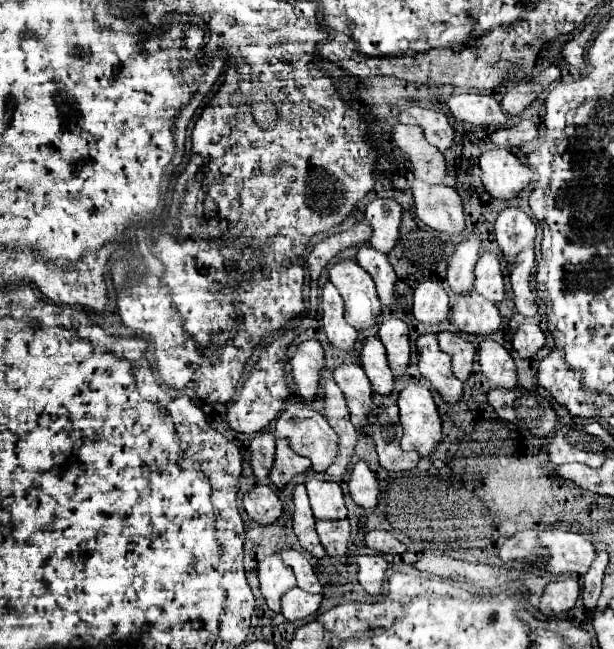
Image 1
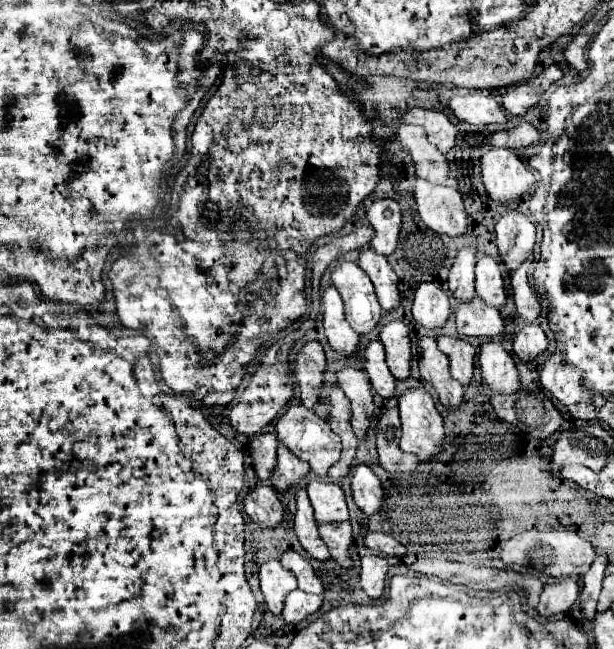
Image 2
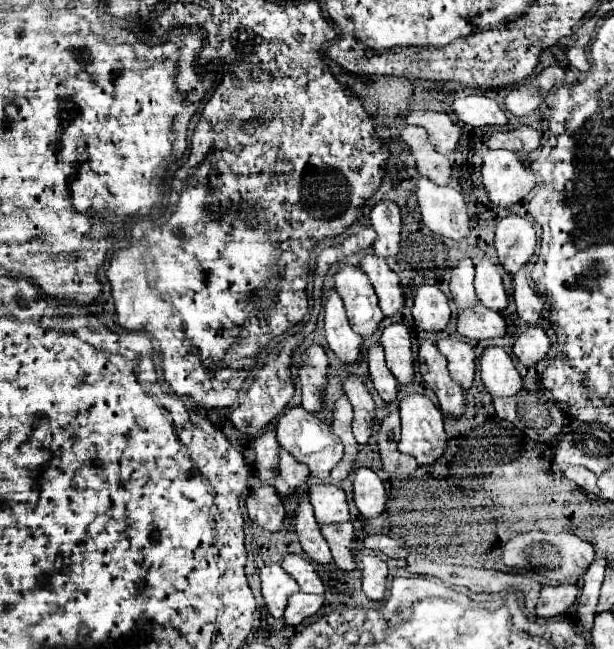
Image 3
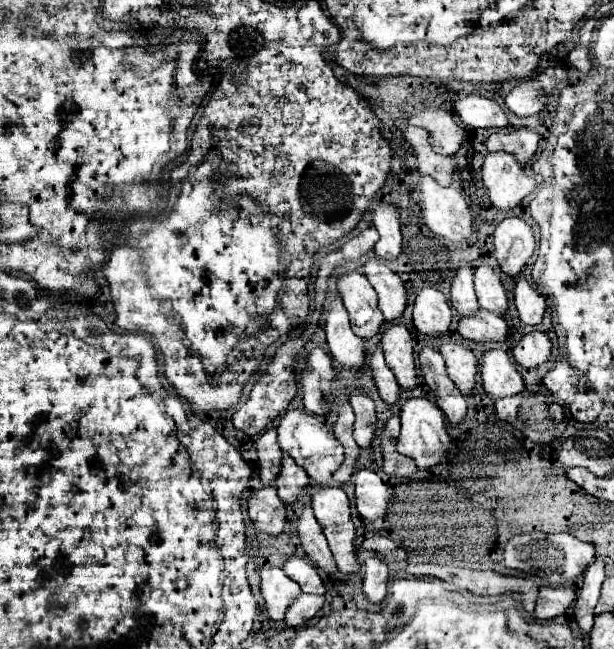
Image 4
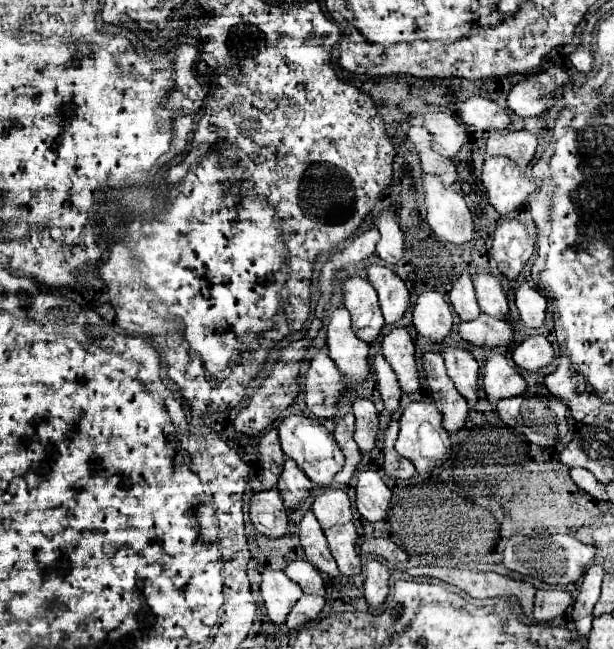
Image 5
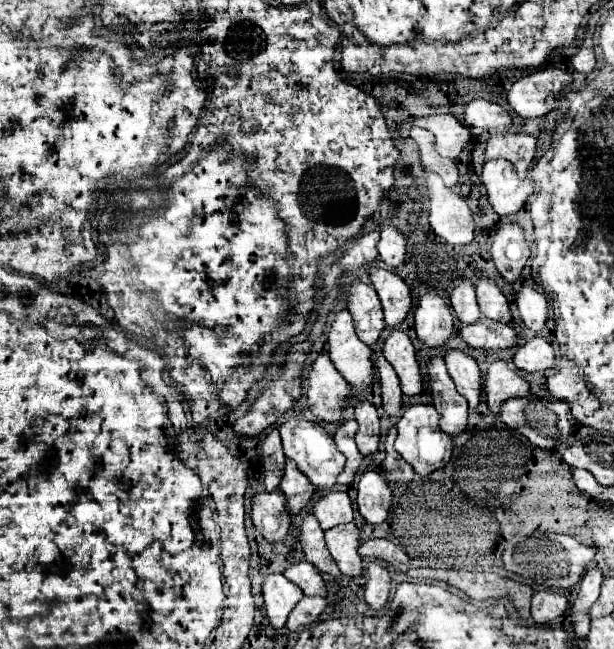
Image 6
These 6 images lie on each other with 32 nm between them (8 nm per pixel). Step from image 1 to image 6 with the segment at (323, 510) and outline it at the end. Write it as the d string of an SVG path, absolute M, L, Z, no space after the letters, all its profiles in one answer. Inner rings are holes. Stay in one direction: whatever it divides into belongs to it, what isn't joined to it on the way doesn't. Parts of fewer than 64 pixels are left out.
M328 492L314 506L314 516L322 530L330 530L338 524L354 520L354 508L346 492Z

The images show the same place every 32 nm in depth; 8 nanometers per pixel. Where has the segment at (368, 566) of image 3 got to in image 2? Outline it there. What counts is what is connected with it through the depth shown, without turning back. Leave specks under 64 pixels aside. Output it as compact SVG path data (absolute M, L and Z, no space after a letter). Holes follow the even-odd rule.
M362 556L360 558L360 584L370 598L380 598L384 594L388 574L388 562L382 556Z

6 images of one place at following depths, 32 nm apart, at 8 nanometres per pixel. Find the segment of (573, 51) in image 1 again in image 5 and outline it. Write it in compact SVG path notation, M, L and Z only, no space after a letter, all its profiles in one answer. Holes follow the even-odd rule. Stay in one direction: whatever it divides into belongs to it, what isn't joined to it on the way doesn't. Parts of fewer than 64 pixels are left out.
M586 44L578 46L578 50L570 54L570 62L578 72L590 72L594 66L594 56L590 52L590 46L586 46Z

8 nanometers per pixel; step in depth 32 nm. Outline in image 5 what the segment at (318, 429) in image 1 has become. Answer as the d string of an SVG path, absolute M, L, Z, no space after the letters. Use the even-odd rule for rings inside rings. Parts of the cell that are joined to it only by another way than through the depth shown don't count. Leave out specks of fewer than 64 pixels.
M292 414L288 418L284 418L278 426L280 432L280 442L282 442L282 450L288 458L292 458L298 468L320 488L328 488L334 482L334 476L342 470L344 466L344 454L340 452L334 436L326 430L326 426L322 426L318 420L314 418L306 418L300 414Z

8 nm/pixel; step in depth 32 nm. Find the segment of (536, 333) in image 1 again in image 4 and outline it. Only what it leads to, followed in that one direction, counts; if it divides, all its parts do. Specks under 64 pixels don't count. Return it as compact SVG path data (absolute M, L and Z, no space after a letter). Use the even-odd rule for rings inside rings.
M530 332L526 334L520 342L516 342L514 350L512 350L512 356L514 360L524 366L524 368L536 368L544 362L550 360L550 354L552 354L552 344L548 340L546 334L542 332Z

